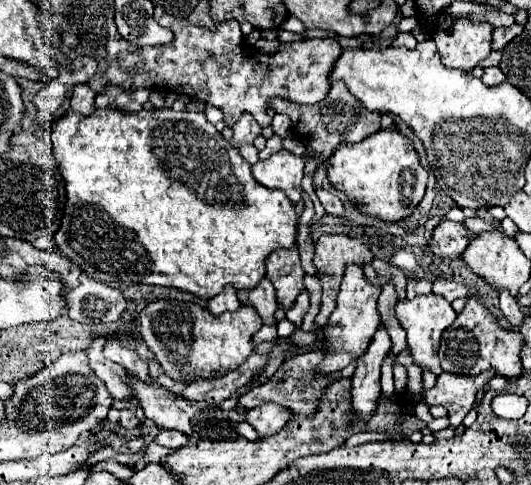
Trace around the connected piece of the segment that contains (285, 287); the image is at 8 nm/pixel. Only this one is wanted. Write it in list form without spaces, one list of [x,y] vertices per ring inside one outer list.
[[[278,248],[270,252],[266,260],[266,276],[272,280],[278,296],[278,304],[282,308],[290,308],[296,296],[304,290],[306,272],[300,266],[300,254],[296,248]]]

